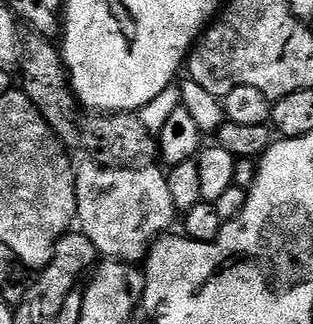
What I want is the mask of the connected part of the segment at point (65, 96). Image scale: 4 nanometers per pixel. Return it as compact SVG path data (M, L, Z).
M28 32L21 37L20 43L22 56L18 70L19 73L24 73L22 83L24 95L36 105L38 112L47 120L48 127L56 133L56 137L69 151L85 150L88 153L85 155L91 156L101 166L109 168L148 164L157 157L157 139L153 131L152 134L148 131L148 126L140 119L139 113L82 112L76 101L76 95L72 93L68 71L64 69L61 47L53 39L45 34Z

